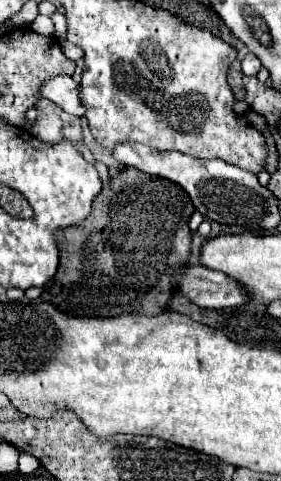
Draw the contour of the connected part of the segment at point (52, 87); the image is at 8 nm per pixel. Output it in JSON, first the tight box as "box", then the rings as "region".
{"box":[39,76,85,116],"region":[[[57,76],[45,80],[39,88],[39,94],[69,114],[75,116],[85,114],[85,106],[79,100],[79,86],[73,82],[71,76]]]}

